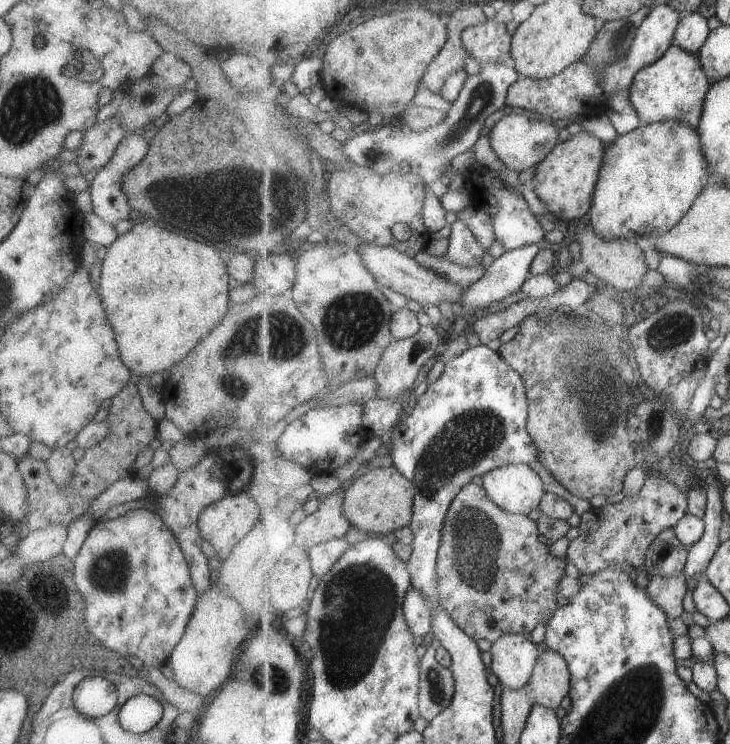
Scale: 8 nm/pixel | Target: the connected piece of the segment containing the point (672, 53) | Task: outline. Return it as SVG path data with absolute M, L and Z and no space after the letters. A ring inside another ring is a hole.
M672 45L669 52L658 62L647 66L637 74L630 88L631 99L644 125L680 121L698 129L713 83L704 70L700 55L691 53L681 46Z

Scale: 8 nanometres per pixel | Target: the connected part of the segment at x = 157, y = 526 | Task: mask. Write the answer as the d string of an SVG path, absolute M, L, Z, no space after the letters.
M144 508L115 519L100 520L90 529L78 556L72 561L73 579L85 600L86 622L96 640L123 657L134 655L146 665L164 665L185 633L199 594L178 539L162 517Z

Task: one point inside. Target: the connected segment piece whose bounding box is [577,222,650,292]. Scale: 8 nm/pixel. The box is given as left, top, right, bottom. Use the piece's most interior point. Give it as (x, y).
(623, 264)

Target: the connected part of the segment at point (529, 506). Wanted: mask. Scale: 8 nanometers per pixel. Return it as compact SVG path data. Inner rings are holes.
M526 463L488 473L484 477L484 486L498 506L511 513L525 515L540 510L547 493L542 476Z

